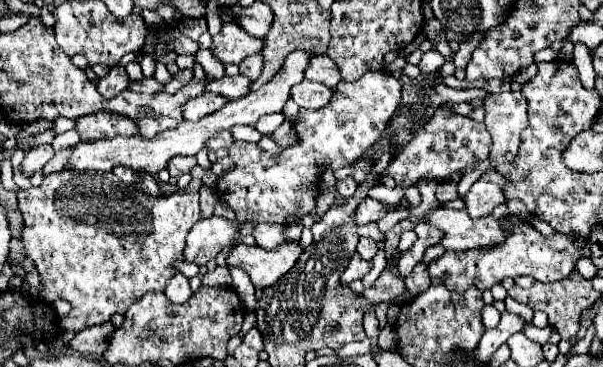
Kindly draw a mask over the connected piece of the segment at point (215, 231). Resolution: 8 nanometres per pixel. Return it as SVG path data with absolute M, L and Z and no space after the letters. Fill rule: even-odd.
M217 215L201 219L193 225L191 233L187 235L185 261L191 261L201 267L207 261L215 259L215 255L221 253L225 247L229 247L233 241L239 241L237 223Z

